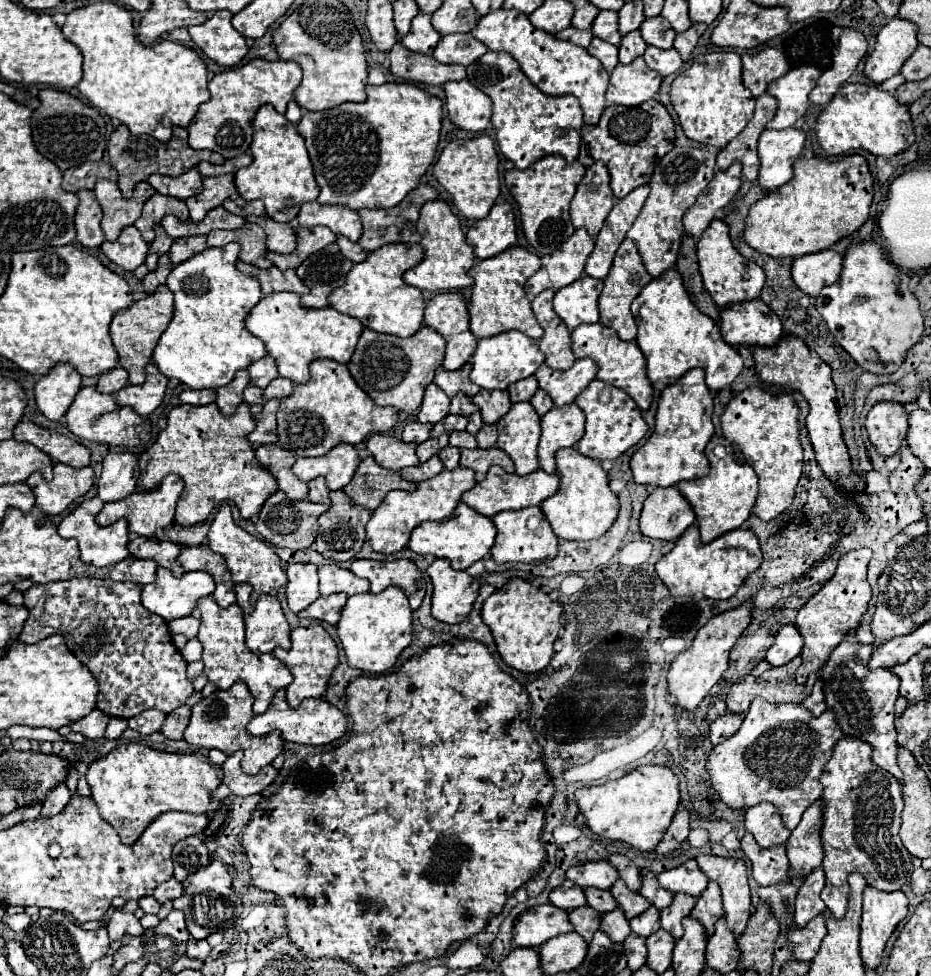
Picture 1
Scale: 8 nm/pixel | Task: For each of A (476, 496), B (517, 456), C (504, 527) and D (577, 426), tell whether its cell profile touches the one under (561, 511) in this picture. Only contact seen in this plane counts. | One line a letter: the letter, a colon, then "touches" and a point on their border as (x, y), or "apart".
A: touches (556, 490)
B: apart
C: touches (549, 523)
D: touches (555, 455)

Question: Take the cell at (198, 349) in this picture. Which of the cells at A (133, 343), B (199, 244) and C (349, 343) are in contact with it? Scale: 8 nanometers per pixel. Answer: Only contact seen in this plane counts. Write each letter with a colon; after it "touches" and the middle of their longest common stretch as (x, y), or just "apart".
A: touches (169, 321)
B: touches (191, 257)
C: touches (253, 333)

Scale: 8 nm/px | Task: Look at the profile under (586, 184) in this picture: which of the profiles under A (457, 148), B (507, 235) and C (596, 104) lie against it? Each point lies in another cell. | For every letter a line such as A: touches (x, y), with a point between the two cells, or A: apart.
A: apart
B: apart
C: apart

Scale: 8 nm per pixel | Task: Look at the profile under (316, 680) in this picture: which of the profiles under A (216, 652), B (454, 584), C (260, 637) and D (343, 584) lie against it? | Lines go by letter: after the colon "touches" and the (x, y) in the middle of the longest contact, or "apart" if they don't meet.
A: touches (286, 667)
B: apart
C: touches (284, 648)
D: apart

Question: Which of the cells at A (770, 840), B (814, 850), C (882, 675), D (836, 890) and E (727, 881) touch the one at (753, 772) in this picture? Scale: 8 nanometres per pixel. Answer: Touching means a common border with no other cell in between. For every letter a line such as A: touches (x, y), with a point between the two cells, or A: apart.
A: touches (776, 809)
B: touches (804, 812)
C: touches (837, 720)
D: touches (826, 763)
E: apart

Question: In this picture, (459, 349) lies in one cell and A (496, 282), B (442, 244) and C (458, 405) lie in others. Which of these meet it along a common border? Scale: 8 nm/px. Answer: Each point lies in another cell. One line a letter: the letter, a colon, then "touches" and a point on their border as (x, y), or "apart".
A: touches (469, 322)
B: touches (446, 290)
C: apart

